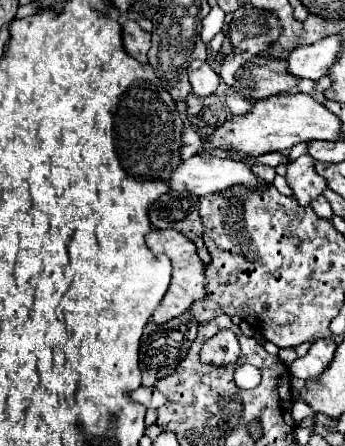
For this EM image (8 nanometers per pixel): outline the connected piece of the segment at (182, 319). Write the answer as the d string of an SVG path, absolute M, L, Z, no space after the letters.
M191 310L183 312L181 316L173 318L171 322L165 322L159 326L155 322L149 322L145 326L143 336L141 336L141 346L139 346L139 368L141 368L143 386L153 386L159 378L175 372L177 364L187 356L187 350L197 336L197 326L199 326L199 322L193 318Z

